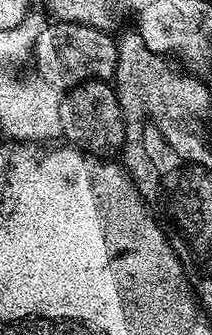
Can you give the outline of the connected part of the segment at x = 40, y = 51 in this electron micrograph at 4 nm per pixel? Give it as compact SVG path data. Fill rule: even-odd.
M53 21L42 28L39 39L33 44L31 65L37 68L36 76L40 80L62 91L84 81L112 82L117 76L117 43L114 34L104 29Z

